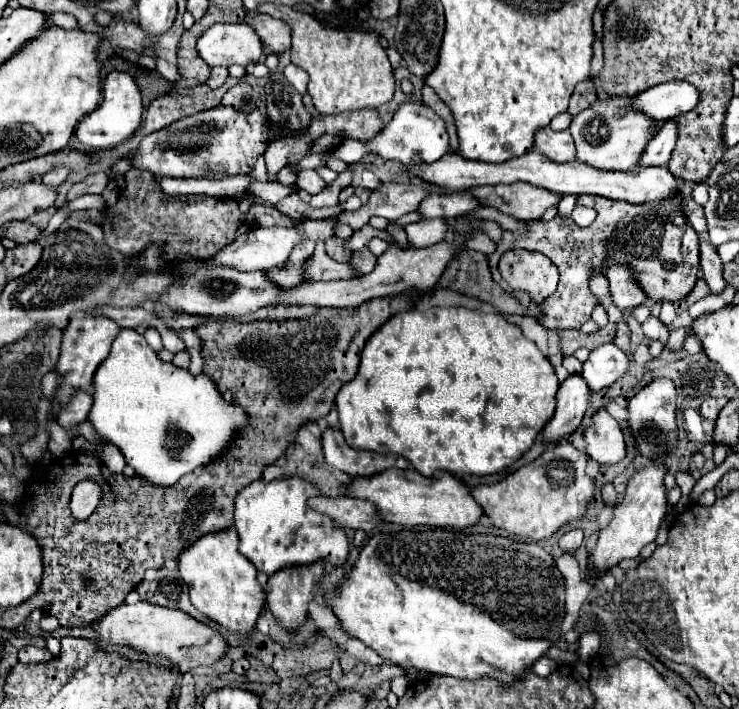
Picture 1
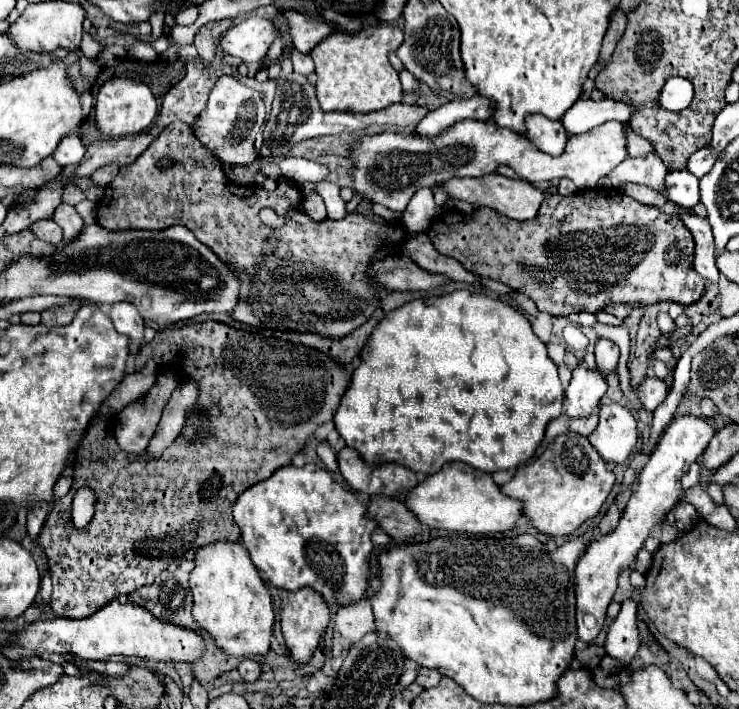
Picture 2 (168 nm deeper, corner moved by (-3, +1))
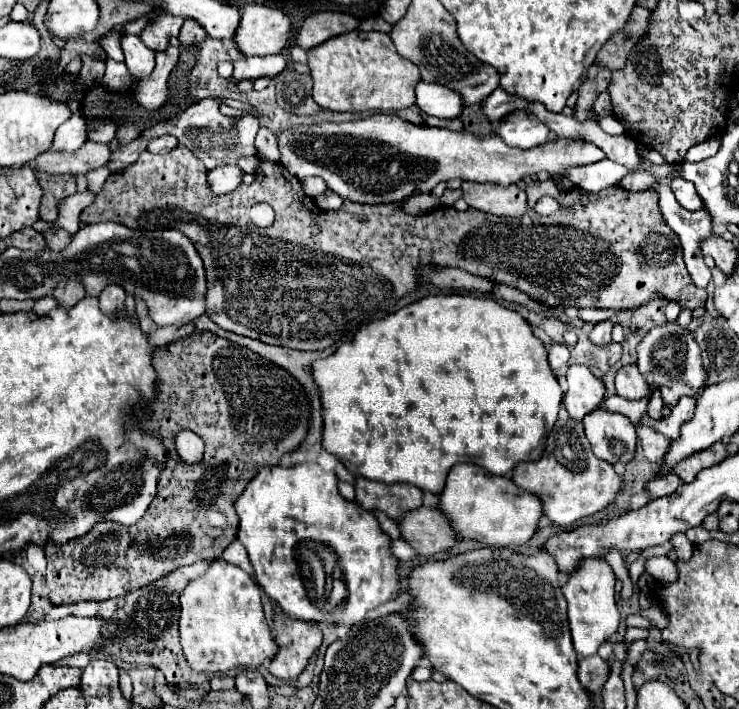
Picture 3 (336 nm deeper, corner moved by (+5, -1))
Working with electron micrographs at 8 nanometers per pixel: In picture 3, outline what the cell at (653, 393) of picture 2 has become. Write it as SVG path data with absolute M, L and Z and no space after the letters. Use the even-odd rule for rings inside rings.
M627 364L627 366L621 366L617 370L615 388L617 388L619 396L629 398L629 400L643 398L643 394L647 394L647 382L639 374L639 370L637 370L635 364Z

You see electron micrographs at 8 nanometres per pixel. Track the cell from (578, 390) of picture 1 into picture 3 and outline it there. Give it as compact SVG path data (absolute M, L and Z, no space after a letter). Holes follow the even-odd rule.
M569 366L567 384L569 390L563 402L573 420L583 420L583 416L599 408L605 398L605 384L595 378L587 366Z

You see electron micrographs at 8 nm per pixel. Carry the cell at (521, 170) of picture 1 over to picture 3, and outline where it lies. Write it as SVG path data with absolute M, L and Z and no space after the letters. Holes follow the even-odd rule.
M673 180L673 194L677 196L679 204L687 210L699 210L703 208L703 200L701 196L697 194L693 182L687 182L687 180Z

